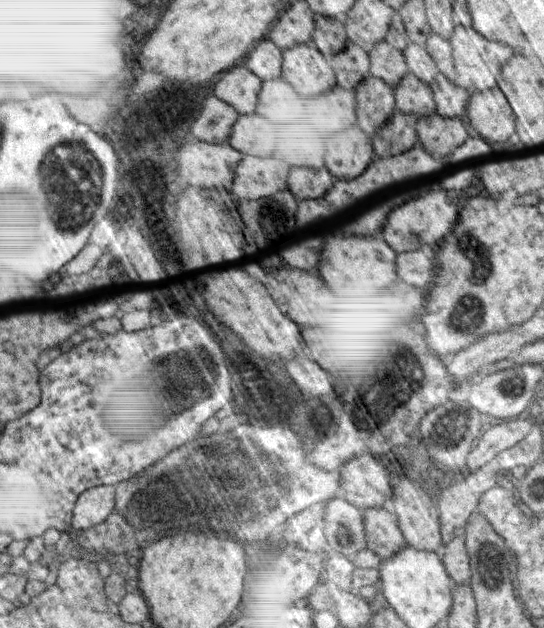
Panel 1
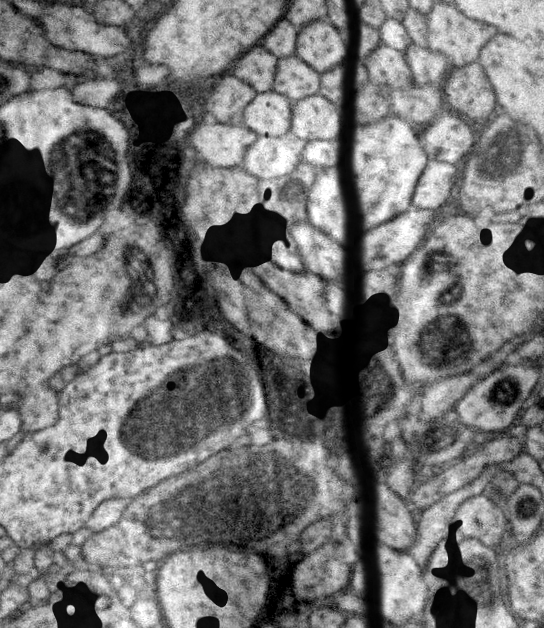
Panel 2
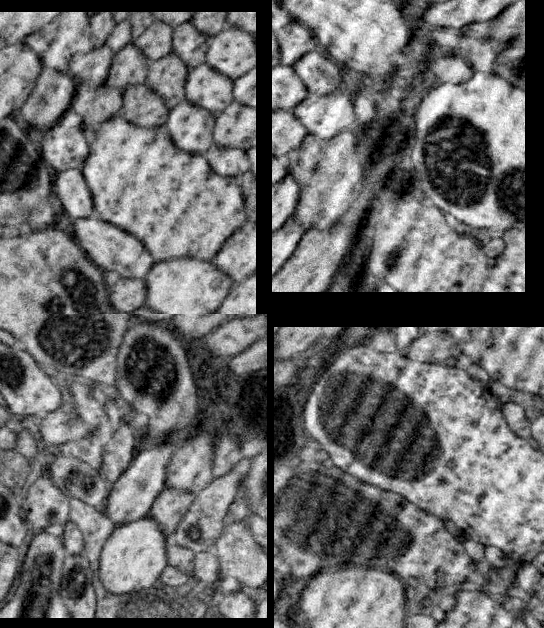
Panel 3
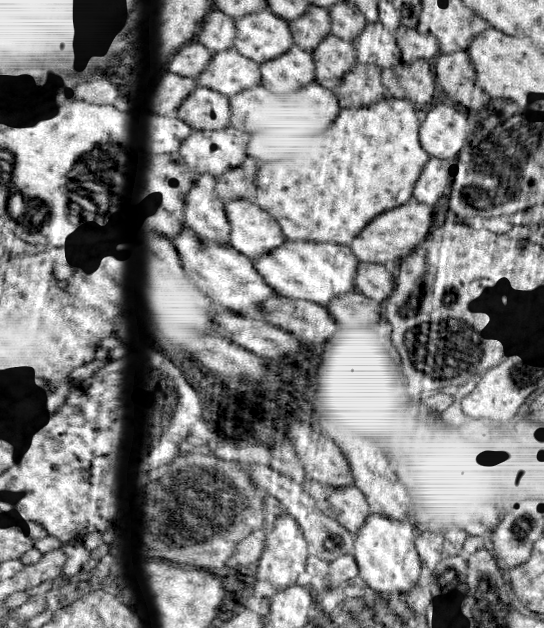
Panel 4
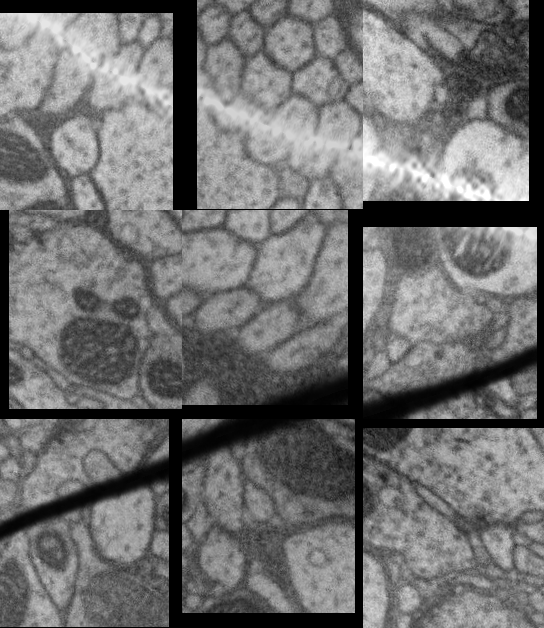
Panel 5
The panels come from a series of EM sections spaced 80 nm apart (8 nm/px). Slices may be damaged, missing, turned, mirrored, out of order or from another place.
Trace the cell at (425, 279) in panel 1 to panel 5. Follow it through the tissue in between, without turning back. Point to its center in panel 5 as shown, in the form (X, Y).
(168, 276)

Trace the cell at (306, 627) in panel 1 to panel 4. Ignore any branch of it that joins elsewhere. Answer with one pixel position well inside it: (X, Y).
(290, 609)

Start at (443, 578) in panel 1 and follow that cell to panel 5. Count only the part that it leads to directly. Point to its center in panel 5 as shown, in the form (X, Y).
(123, 521)

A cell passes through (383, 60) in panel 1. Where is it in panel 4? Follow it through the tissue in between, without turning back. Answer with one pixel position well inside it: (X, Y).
(347, 21)

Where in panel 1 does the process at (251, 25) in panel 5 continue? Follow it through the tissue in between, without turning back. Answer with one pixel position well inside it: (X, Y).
(349, 67)

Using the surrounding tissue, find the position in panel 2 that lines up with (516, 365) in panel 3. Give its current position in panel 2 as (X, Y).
(43, 351)

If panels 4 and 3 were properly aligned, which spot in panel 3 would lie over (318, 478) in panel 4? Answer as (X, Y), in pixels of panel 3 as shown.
(209, 467)

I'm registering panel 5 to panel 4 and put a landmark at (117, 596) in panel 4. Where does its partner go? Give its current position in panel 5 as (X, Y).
(451, 587)

